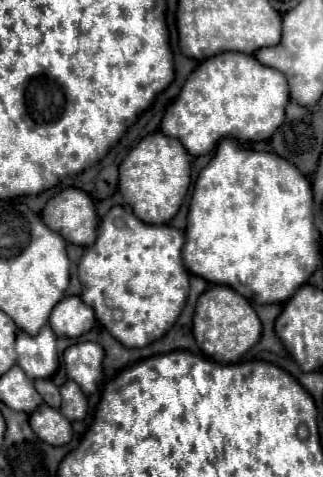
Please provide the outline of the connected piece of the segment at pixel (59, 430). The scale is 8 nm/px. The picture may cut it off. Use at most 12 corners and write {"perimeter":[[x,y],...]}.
{"perimeter":[[41,404],[29,414],[33,432],[51,446],[71,440],[71,422]]}

